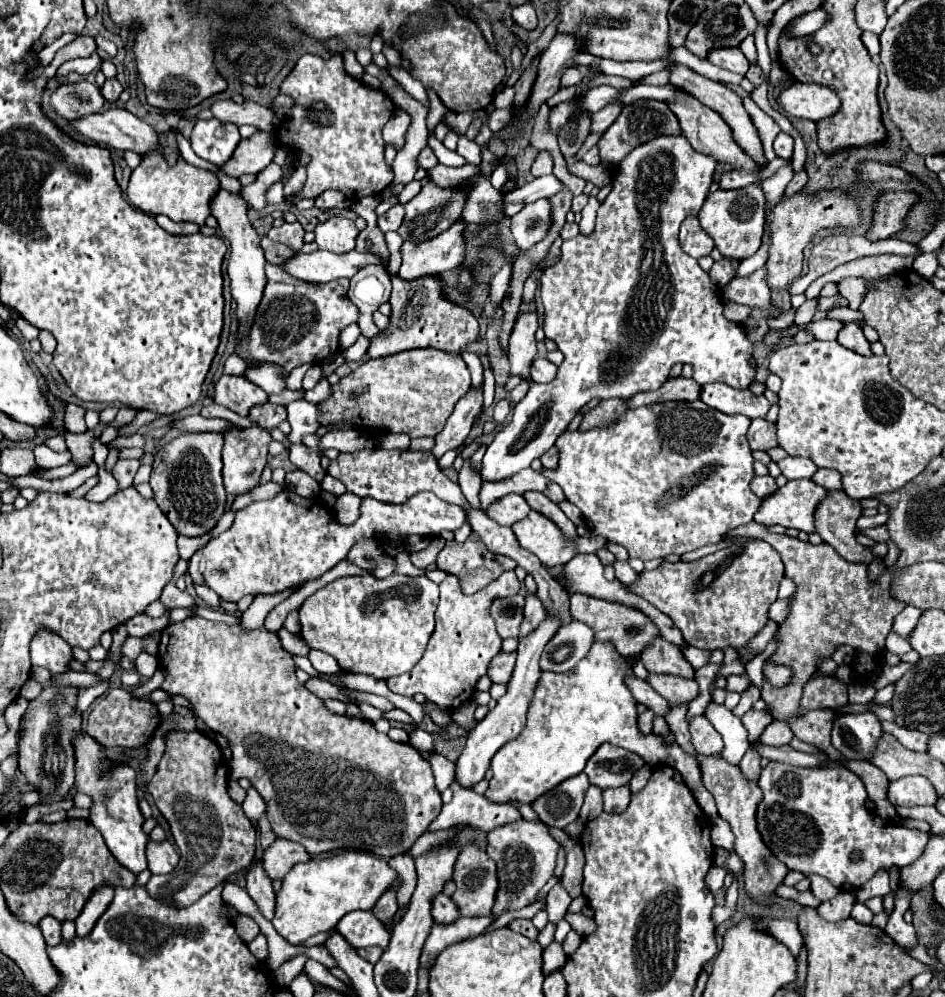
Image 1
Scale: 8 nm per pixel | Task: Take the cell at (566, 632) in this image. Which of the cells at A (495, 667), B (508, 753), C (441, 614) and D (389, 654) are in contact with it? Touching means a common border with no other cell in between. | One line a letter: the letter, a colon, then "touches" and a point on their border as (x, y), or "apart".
A: apart
B: touches (574, 665)
C: apart
D: apart

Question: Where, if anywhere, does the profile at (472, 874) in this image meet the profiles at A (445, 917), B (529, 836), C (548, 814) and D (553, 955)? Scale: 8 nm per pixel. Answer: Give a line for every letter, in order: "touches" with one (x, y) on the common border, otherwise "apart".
A: touches (457, 905)
B: touches (497, 878)
C: apart
D: apart

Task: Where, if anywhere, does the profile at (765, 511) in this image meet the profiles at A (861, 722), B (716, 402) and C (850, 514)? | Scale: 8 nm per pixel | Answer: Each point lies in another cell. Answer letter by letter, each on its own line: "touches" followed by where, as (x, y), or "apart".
A: apart
B: apart
C: touches (816, 511)

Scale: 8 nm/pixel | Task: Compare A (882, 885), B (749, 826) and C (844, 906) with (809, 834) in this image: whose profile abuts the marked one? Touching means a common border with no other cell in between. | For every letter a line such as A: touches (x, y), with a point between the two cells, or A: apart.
A: touches (871, 878)
B: touches (760, 832)
C: touches (847, 891)

